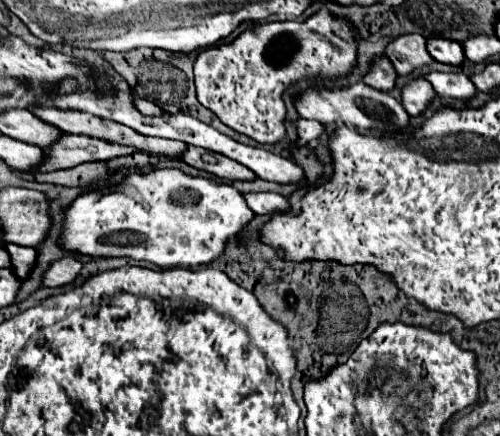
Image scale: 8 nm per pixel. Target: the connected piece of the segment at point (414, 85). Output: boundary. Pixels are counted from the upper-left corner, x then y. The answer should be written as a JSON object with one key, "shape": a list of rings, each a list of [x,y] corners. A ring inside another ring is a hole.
{"shape":[[[427,79],[411,81],[401,95],[401,103],[411,117],[419,117],[431,105],[433,99],[435,99],[435,89]]]}

